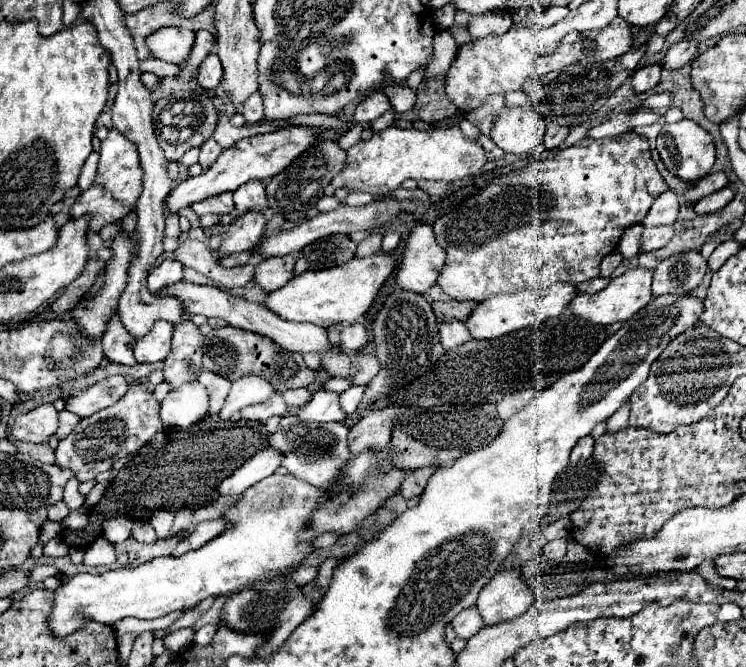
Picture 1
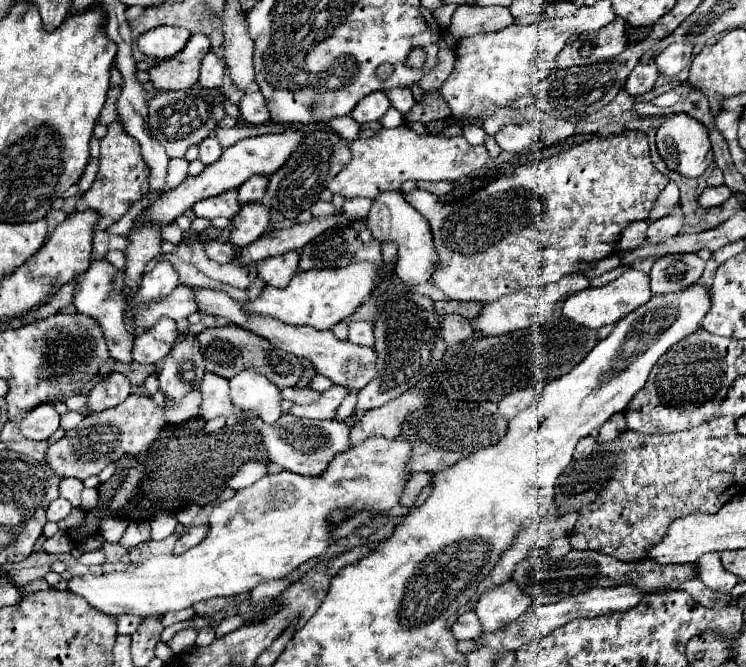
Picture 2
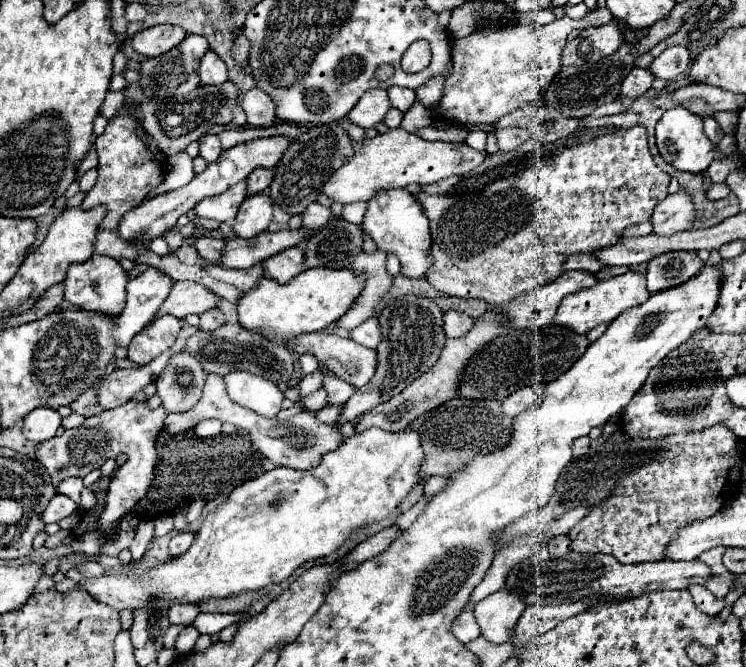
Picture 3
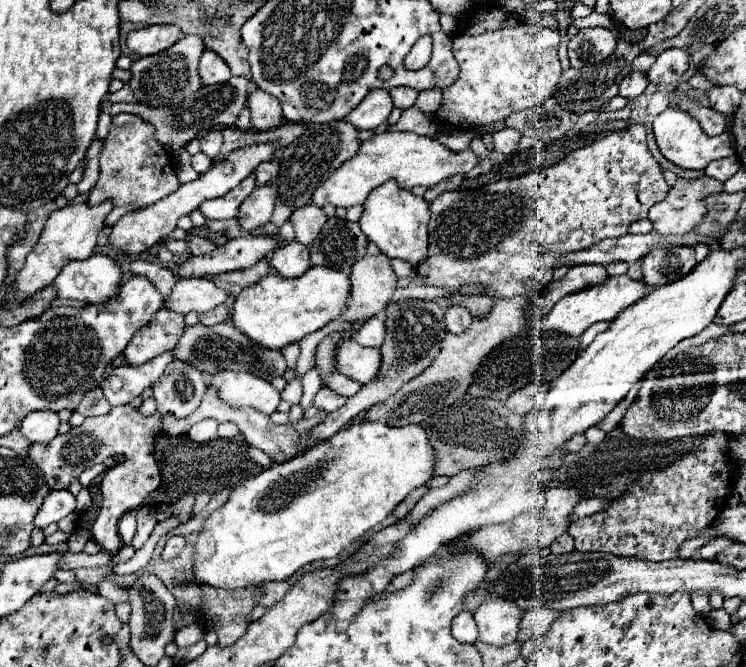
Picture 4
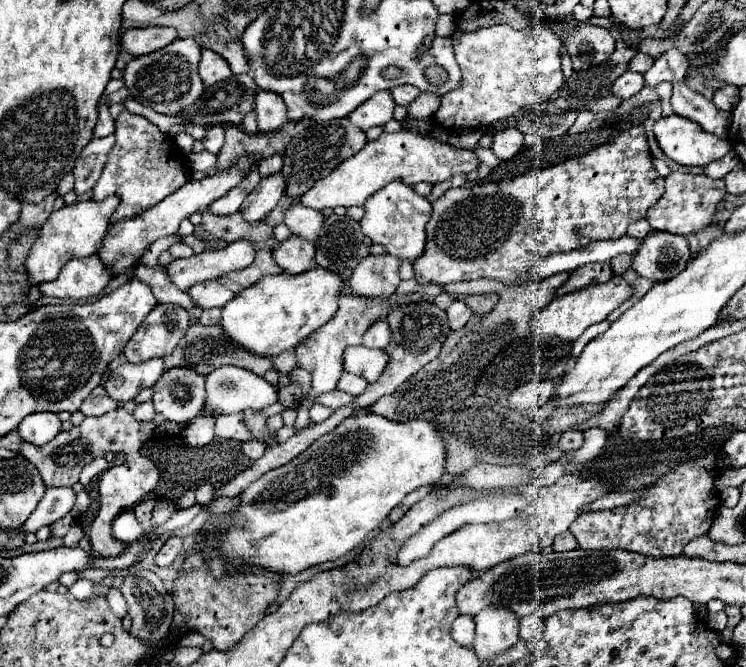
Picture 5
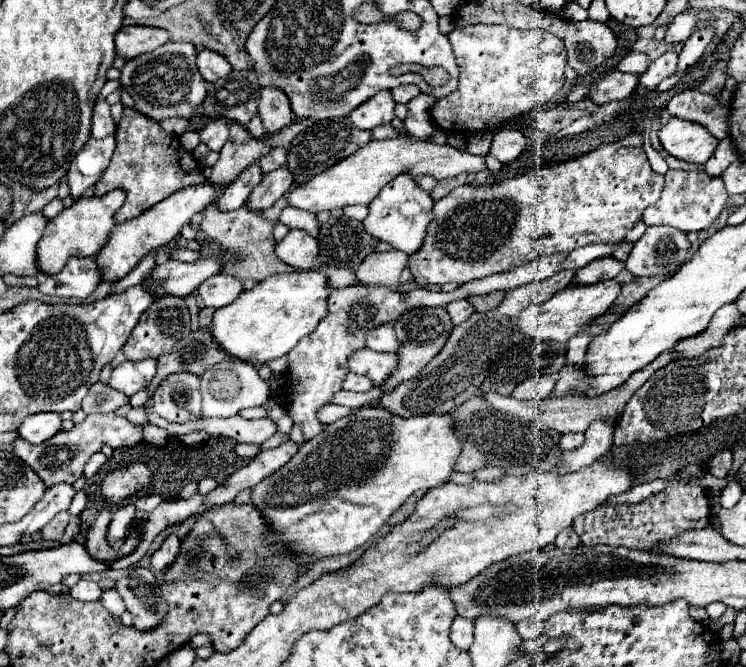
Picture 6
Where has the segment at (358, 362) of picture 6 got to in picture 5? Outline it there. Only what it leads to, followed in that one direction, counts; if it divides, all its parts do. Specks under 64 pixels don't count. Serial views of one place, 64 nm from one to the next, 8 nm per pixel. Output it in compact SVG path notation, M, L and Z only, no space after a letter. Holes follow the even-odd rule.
M366 346L346 348L344 352L344 370L356 376L376 382L388 364L388 354L384 350L372 350Z

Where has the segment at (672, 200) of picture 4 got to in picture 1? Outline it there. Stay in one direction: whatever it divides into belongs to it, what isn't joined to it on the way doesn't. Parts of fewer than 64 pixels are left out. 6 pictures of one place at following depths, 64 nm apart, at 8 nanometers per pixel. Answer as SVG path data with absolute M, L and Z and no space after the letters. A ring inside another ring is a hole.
M658 226L658 228L644 228L640 236L640 252L652 252L670 242L674 236L674 226Z

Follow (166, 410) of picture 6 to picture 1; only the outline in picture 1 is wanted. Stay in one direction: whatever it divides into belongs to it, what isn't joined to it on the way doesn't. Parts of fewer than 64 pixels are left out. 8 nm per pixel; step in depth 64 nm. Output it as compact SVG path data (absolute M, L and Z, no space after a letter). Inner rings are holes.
M184 318L174 326L172 352L164 360L164 380L172 388L196 380L196 374L202 370L202 346L204 334L192 320Z

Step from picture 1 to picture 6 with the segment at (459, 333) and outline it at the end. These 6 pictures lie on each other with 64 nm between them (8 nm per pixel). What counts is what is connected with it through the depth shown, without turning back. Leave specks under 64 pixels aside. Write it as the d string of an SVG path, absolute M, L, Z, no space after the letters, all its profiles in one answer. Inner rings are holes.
M454 300L452 304L446 306L446 310L448 310L448 314L450 314L454 326L462 324L464 320L468 320L470 314L474 312L474 308L472 308L472 304L470 304L468 300Z

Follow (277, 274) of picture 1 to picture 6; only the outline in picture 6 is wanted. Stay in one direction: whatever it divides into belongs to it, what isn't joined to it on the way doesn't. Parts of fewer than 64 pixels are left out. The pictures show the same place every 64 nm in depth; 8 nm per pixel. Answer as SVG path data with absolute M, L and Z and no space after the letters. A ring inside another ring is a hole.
M290 230L286 238L276 244L276 256L298 270L312 270L318 258L318 242L302 230Z

